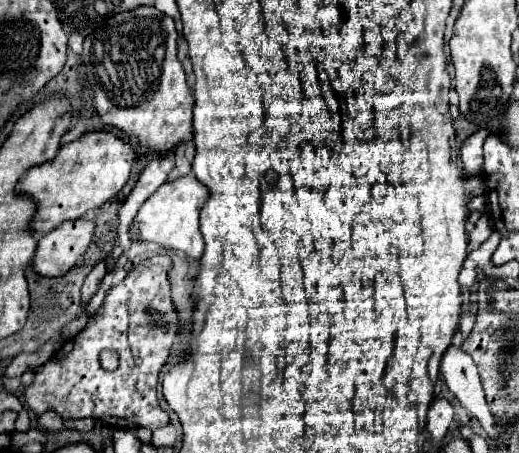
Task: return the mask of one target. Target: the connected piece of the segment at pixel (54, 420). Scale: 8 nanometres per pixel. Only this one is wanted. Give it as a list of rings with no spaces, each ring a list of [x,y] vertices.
[[[46,412],[38,418],[38,426],[48,432],[48,434],[54,434],[54,432],[60,432],[64,428],[64,418],[60,418],[56,412]]]

